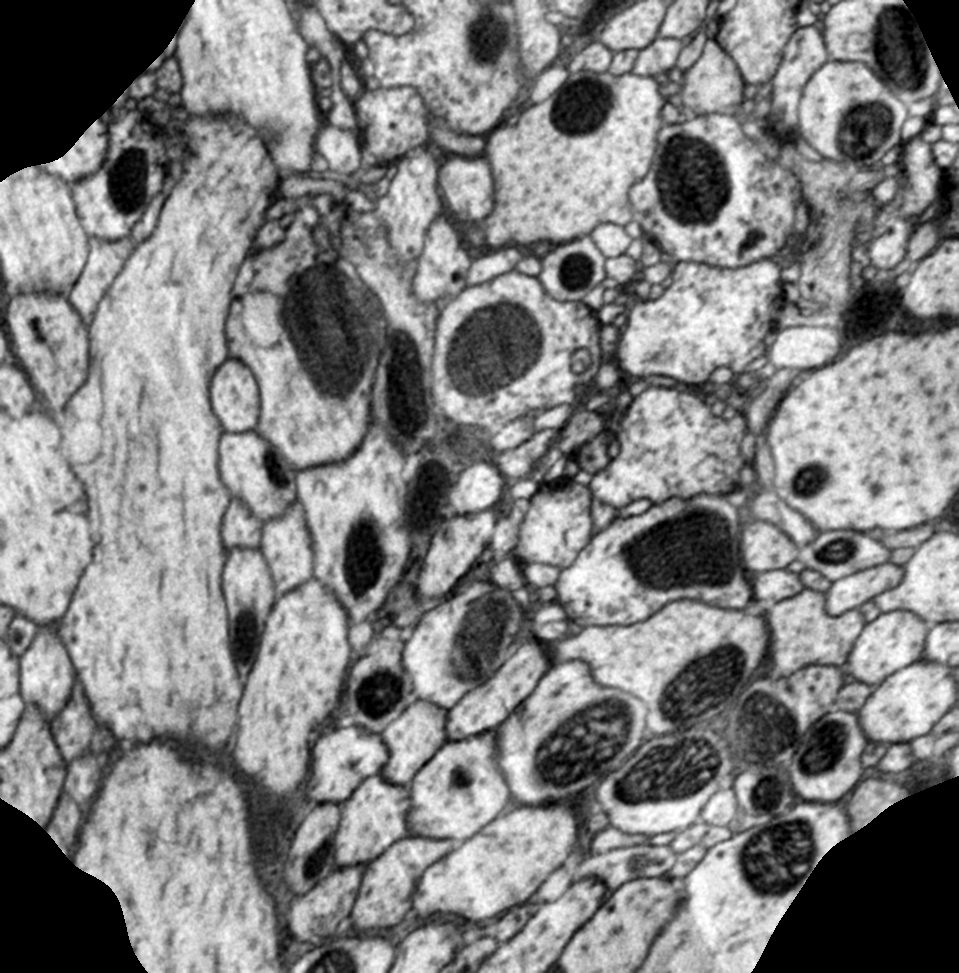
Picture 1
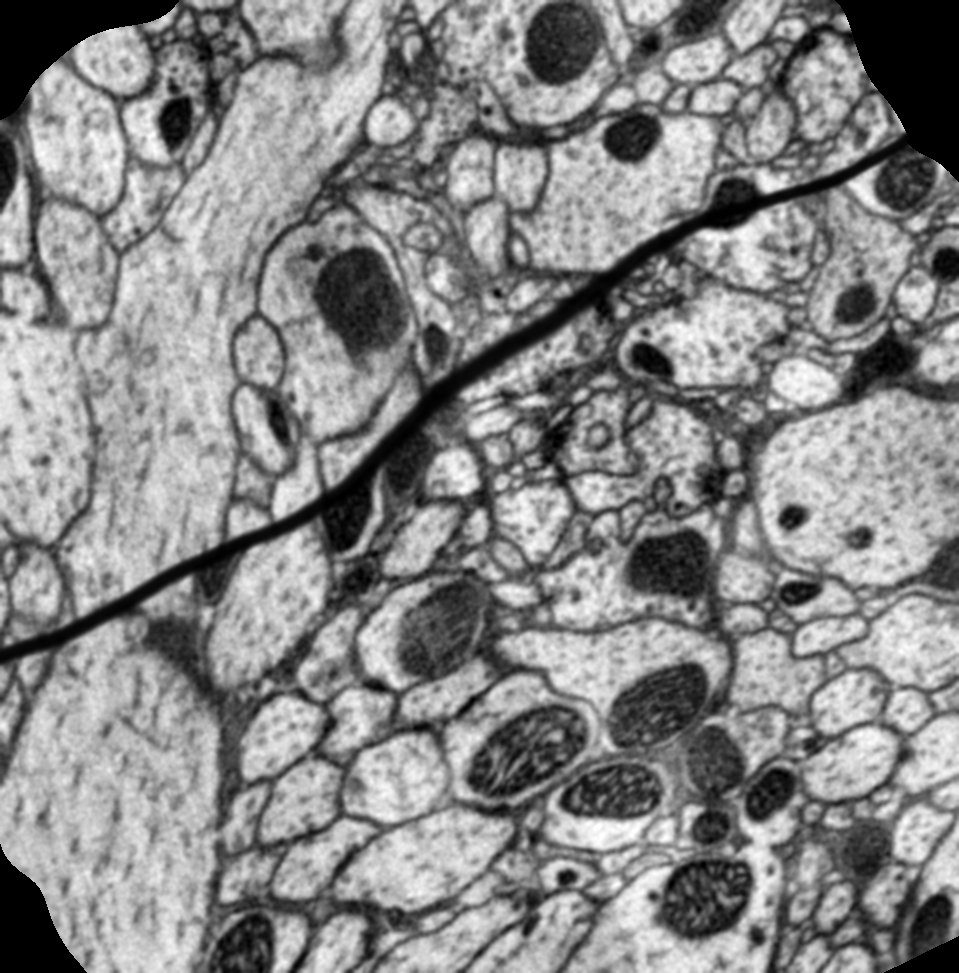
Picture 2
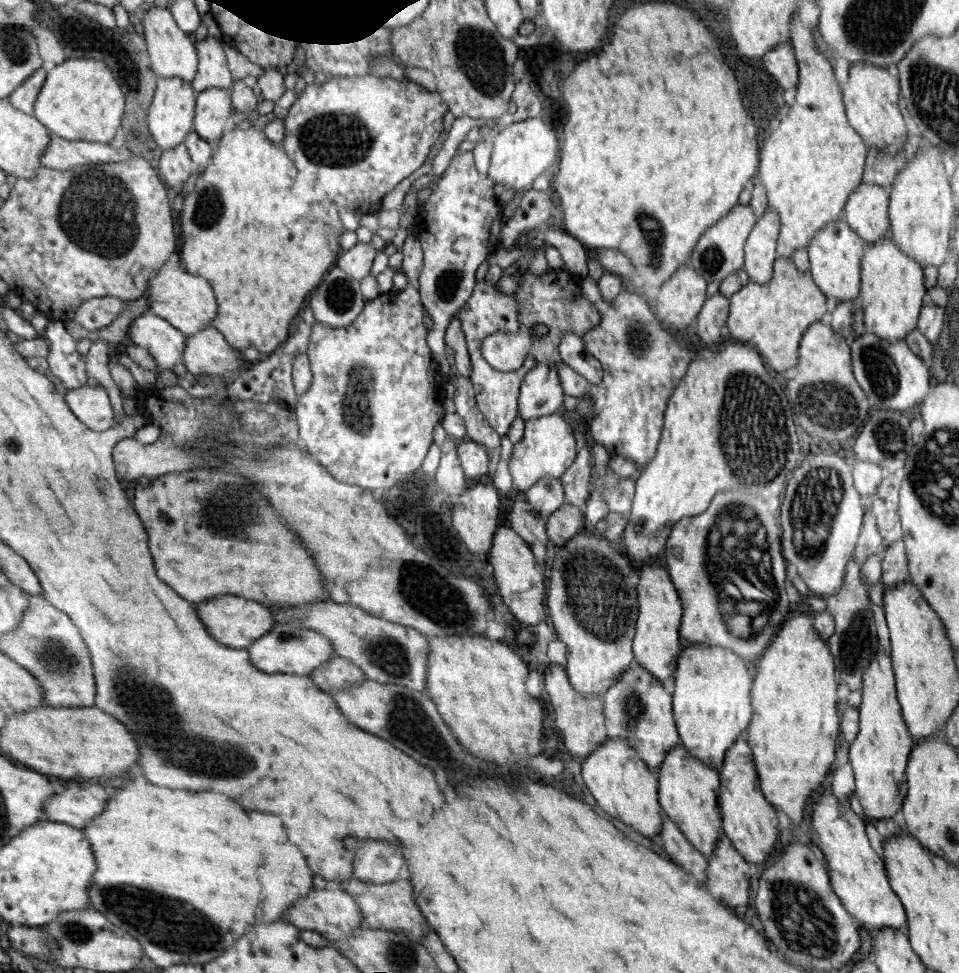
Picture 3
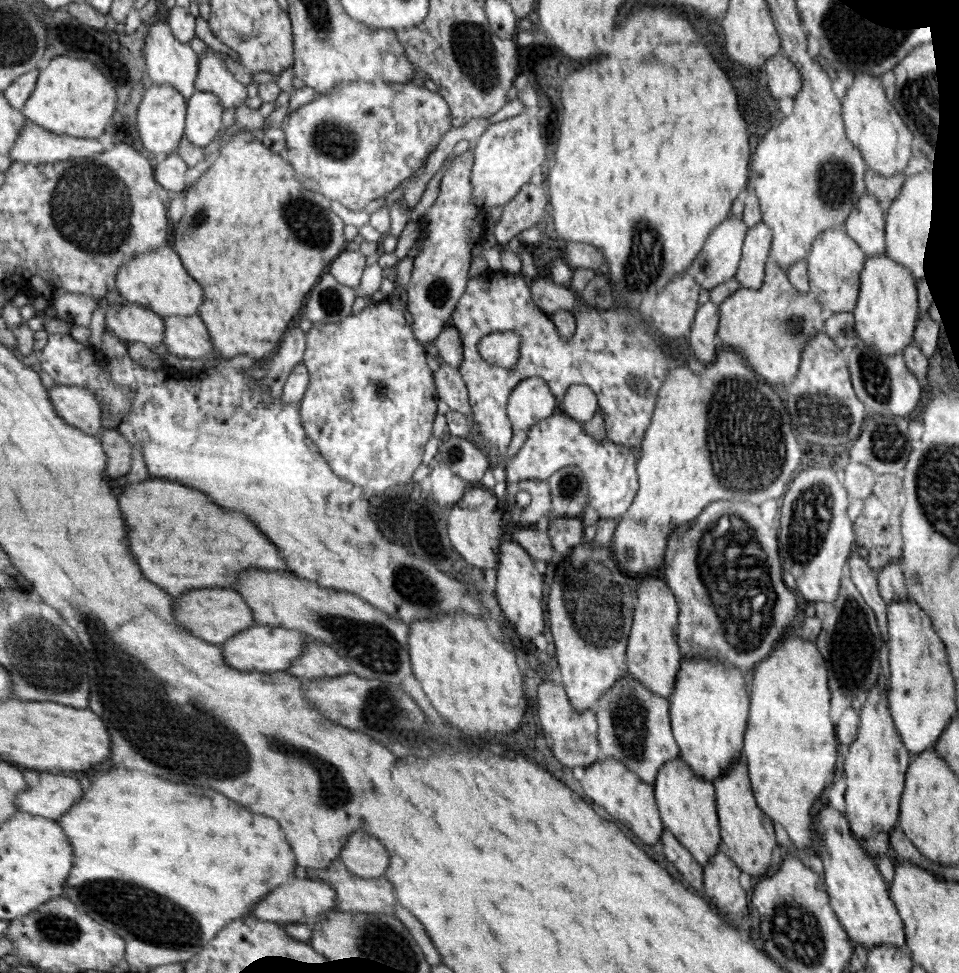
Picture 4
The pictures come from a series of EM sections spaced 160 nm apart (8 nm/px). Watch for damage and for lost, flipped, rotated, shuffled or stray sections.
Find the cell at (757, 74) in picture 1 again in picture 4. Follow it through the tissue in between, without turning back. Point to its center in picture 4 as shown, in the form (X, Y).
(245, 13)

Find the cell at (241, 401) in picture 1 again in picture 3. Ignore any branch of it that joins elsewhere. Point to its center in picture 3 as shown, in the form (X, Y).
(237, 622)

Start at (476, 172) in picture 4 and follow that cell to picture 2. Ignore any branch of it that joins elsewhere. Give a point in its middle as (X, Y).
(809, 386)

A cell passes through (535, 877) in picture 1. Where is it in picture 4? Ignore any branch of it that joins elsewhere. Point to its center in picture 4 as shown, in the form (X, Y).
(791, 744)

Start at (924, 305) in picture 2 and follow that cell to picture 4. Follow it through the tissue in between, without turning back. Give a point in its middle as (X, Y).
(503, 20)

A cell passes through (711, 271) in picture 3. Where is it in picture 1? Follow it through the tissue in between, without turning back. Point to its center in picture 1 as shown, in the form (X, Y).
(836, 555)

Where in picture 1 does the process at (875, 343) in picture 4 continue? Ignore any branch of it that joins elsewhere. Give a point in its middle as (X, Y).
(908, 705)

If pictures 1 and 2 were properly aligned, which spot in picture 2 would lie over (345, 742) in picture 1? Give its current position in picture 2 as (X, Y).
(302, 710)

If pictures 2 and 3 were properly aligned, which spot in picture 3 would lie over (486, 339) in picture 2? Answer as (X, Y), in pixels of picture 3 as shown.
(320, 419)

